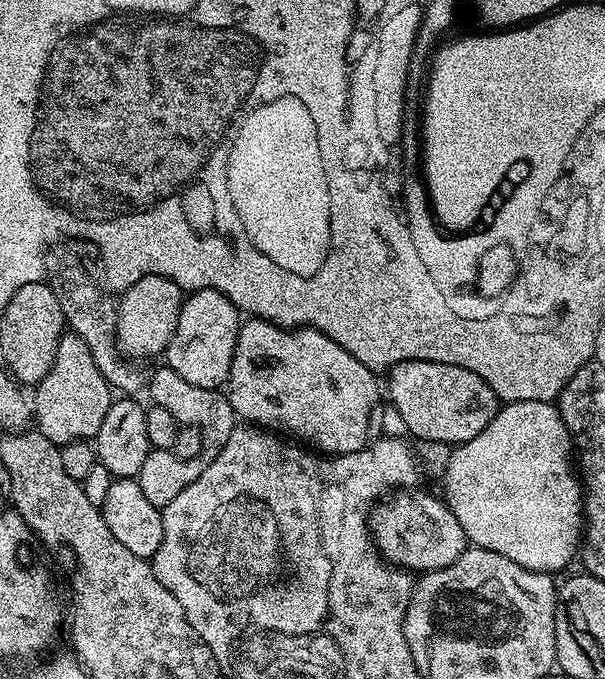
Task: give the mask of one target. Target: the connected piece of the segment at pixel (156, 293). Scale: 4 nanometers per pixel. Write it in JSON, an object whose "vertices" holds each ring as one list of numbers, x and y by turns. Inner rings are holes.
{"vertices":[[143,276,134,286,119,293,116,306,116,347,133,361,148,360,151,356,167,353,174,326,178,326,180,307,186,296,173,280,165,276]]}

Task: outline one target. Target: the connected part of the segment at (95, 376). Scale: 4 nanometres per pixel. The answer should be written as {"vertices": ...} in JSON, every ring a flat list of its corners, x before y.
{"vertices":[[68,330,58,342,58,354,54,354,54,366,50,366,50,374,42,378,42,382,35,385,34,396,34,424,46,439,57,446,63,446,75,440,91,441,98,434,110,406,114,402,113,389,109,388,106,378,98,370,94,362,94,354,86,342,75,332]]}

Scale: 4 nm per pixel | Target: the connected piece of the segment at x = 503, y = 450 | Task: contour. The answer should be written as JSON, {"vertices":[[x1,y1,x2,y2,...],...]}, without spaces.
{"vertices":[[529,400,513,404,505,403,490,422,490,426,486,426,486,430,482,430,482,434,470,438,470,442,455,445,451,452,452,457,449,458,448,465,444,468,444,493,442,496,449,510,454,514,454,518,458,518,458,526,462,526,469,545,485,548,494,554,502,554,502,558,510,558,510,562,518,562,518,566,522,566,526,570,549,574,557,574,556,572,562,571,575,556,577,559,578,549,582,544,582,525,586,520,582,511,582,480,574,467,572,436,568,433,568,427,562,422,559,407,555,403,530,402]]}

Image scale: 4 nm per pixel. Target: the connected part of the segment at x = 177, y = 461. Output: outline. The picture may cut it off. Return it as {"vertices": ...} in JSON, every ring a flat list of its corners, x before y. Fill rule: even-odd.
{"vertices":[[161,366,153,376,149,375,146,380,146,392,151,396,176,396,176,412,180,412,181,425,197,424,198,427,204,428,204,449,197,456,188,456,183,460,177,453,172,450,153,450,148,453,146,462,142,462,142,470,139,474,139,482,142,486,142,494,150,498,150,502,155,508,164,509,220,452,220,447,227,442,232,433,232,429,237,427,238,417,232,411,232,404,228,401,227,395,223,391,214,388,203,388,194,386,191,382,186,382,182,374,178,374,172,368]]}

